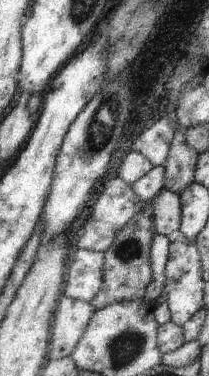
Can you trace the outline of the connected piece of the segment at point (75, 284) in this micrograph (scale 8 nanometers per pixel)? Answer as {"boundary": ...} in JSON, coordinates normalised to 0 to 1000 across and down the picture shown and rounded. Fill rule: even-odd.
{"boundary":[[[378,660],[325,713],[297,782],[354,798],[440,803],[478,777],[493,718],[498,673]]]}

